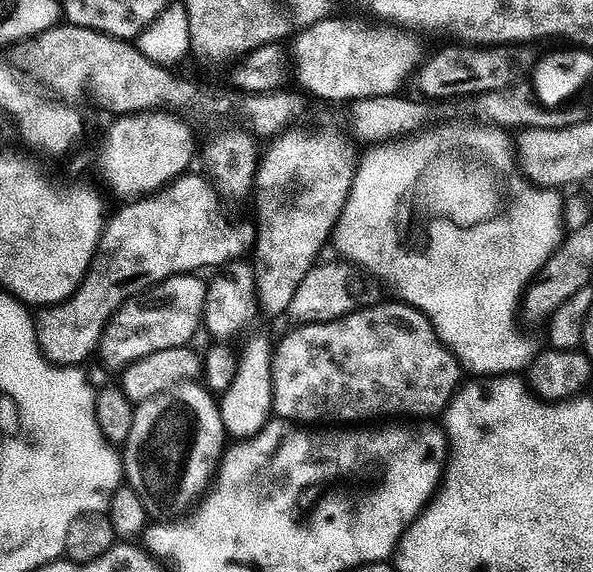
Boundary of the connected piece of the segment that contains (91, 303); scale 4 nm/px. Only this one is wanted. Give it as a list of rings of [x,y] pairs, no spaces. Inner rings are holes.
[[[93,261],[83,284],[71,297],[38,313],[39,344],[44,355],[55,365],[86,365],[86,360],[100,351],[107,332],[107,323],[123,307],[124,303],[121,301],[111,300],[111,284],[107,284],[107,276],[99,272],[99,264]]]

